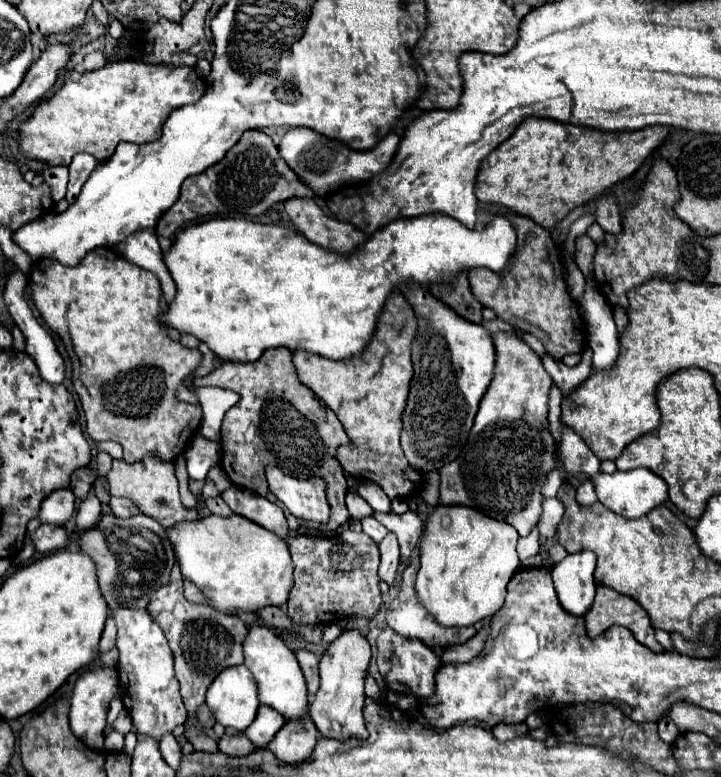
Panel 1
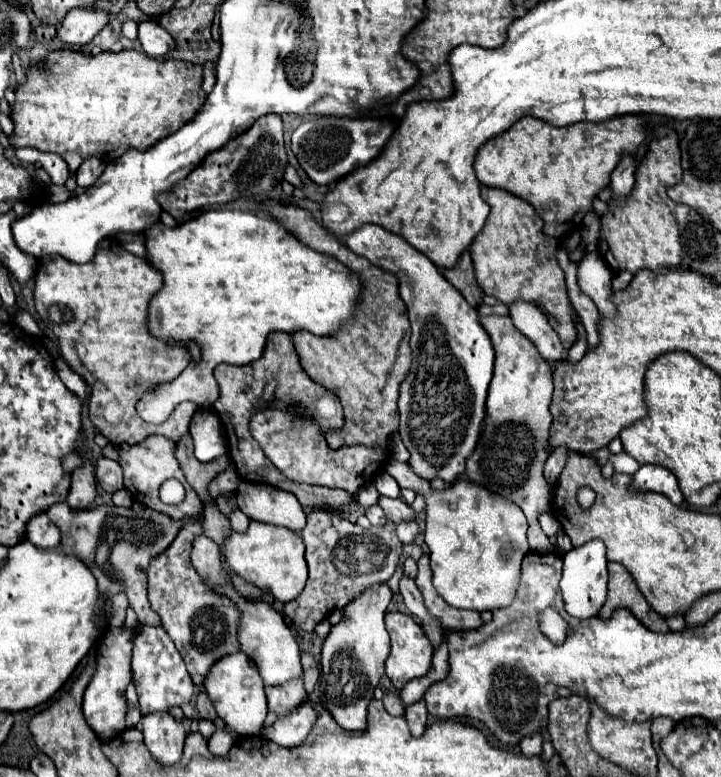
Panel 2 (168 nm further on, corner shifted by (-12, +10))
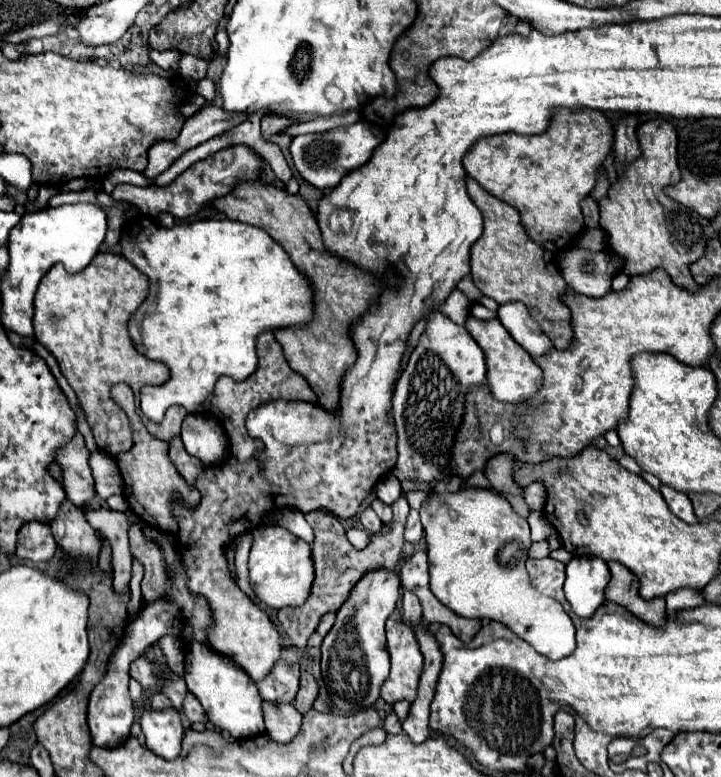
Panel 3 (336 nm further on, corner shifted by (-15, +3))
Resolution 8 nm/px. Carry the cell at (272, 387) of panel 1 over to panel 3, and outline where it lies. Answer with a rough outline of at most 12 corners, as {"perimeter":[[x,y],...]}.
{"perimeter":[[273,332],[257,340],[259,368],[243,382],[217,380],[211,413],[231,454],[255,460],[263,444],[245,418],[261,404],[317,396]]}

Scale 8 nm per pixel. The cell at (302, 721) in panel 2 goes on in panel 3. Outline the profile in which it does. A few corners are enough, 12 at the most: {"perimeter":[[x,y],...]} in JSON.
{"perimeter":[[263,704],[267,734],[289,744],[301,732],[293,704]]}

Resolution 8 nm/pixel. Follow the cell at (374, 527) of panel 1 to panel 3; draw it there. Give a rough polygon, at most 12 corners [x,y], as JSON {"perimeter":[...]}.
{"perimeter":[[371,508],[361,512],[361,524],[369,534],[383,528],[383,522]]}

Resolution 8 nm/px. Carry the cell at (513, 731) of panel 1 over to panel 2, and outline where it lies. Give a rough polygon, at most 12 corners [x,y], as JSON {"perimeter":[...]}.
{"perimeter":[[542,737],[522,739],[520,749],[526,757],[542,753]]}

